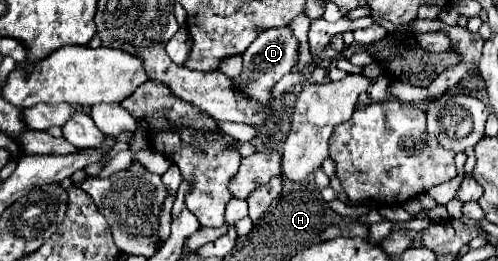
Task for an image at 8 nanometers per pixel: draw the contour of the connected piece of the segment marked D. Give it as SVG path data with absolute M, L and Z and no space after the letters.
M272 27L262 31L252 45L246 49L246 53L242 55L244 59L244 71L240 75L240 79L234 79L236 89L242 91L244 95L250 95L252 99L258 99L262 103L270 101L270 89L286 75L292 71L292 67L296 67L298 63L298 49L300 43L298 39L292 35L290 27Z

